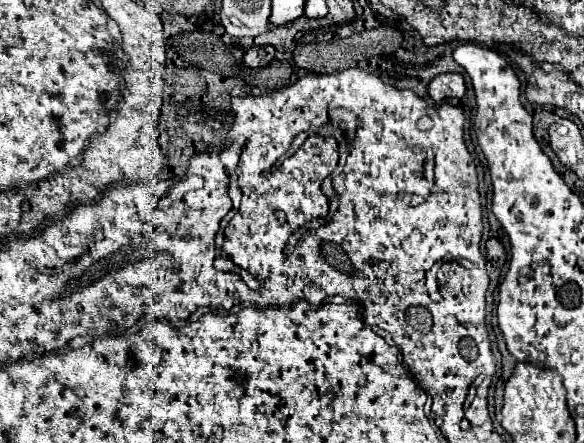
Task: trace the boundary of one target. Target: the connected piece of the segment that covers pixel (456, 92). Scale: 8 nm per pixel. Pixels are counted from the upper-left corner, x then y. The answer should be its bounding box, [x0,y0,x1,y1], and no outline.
[429,73,465,101]

